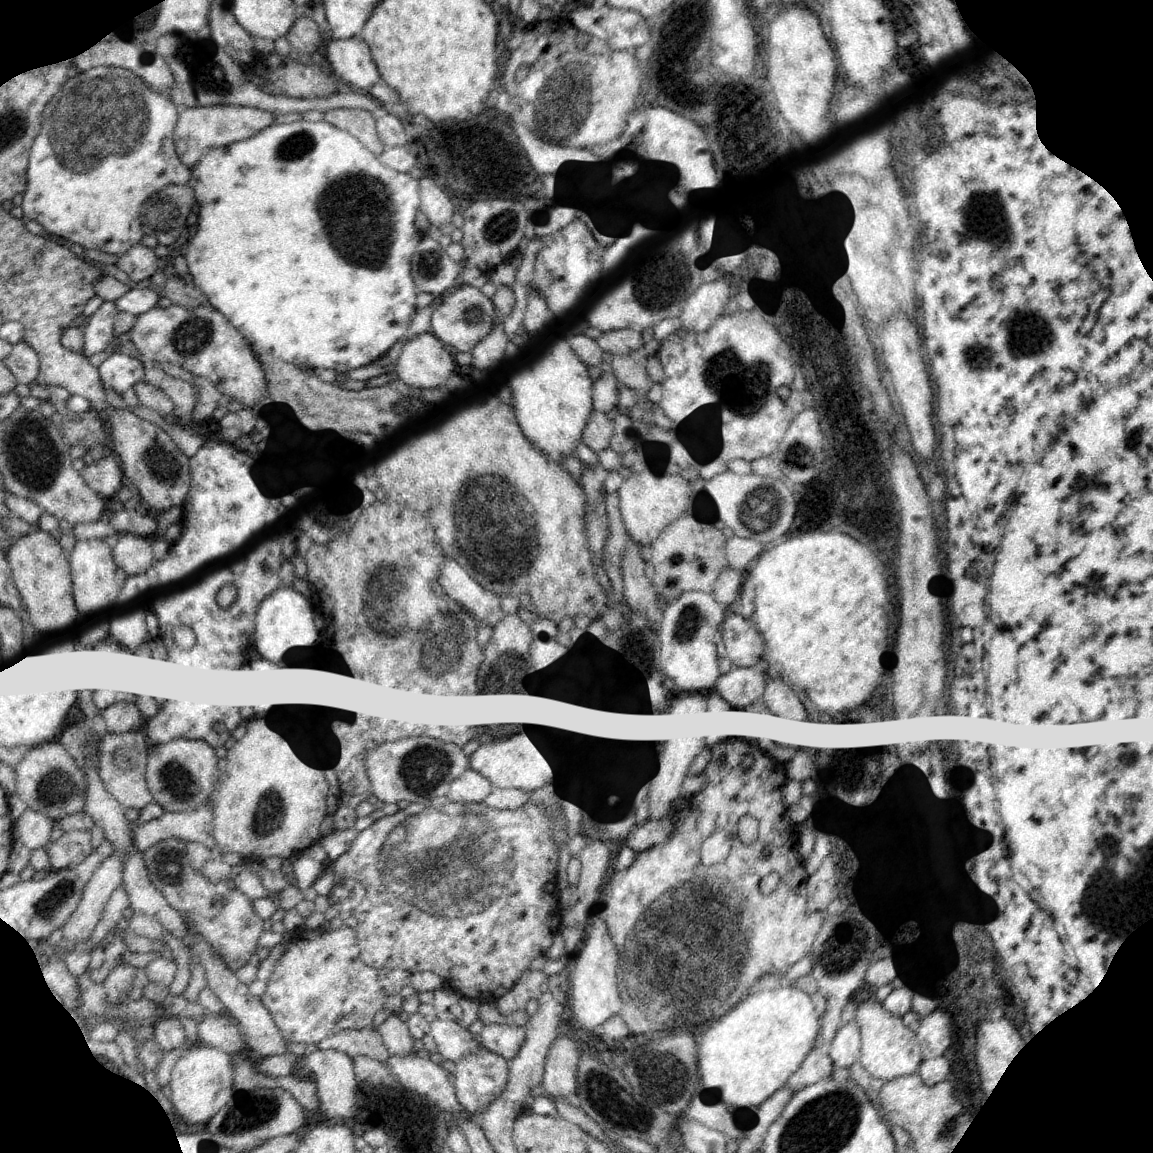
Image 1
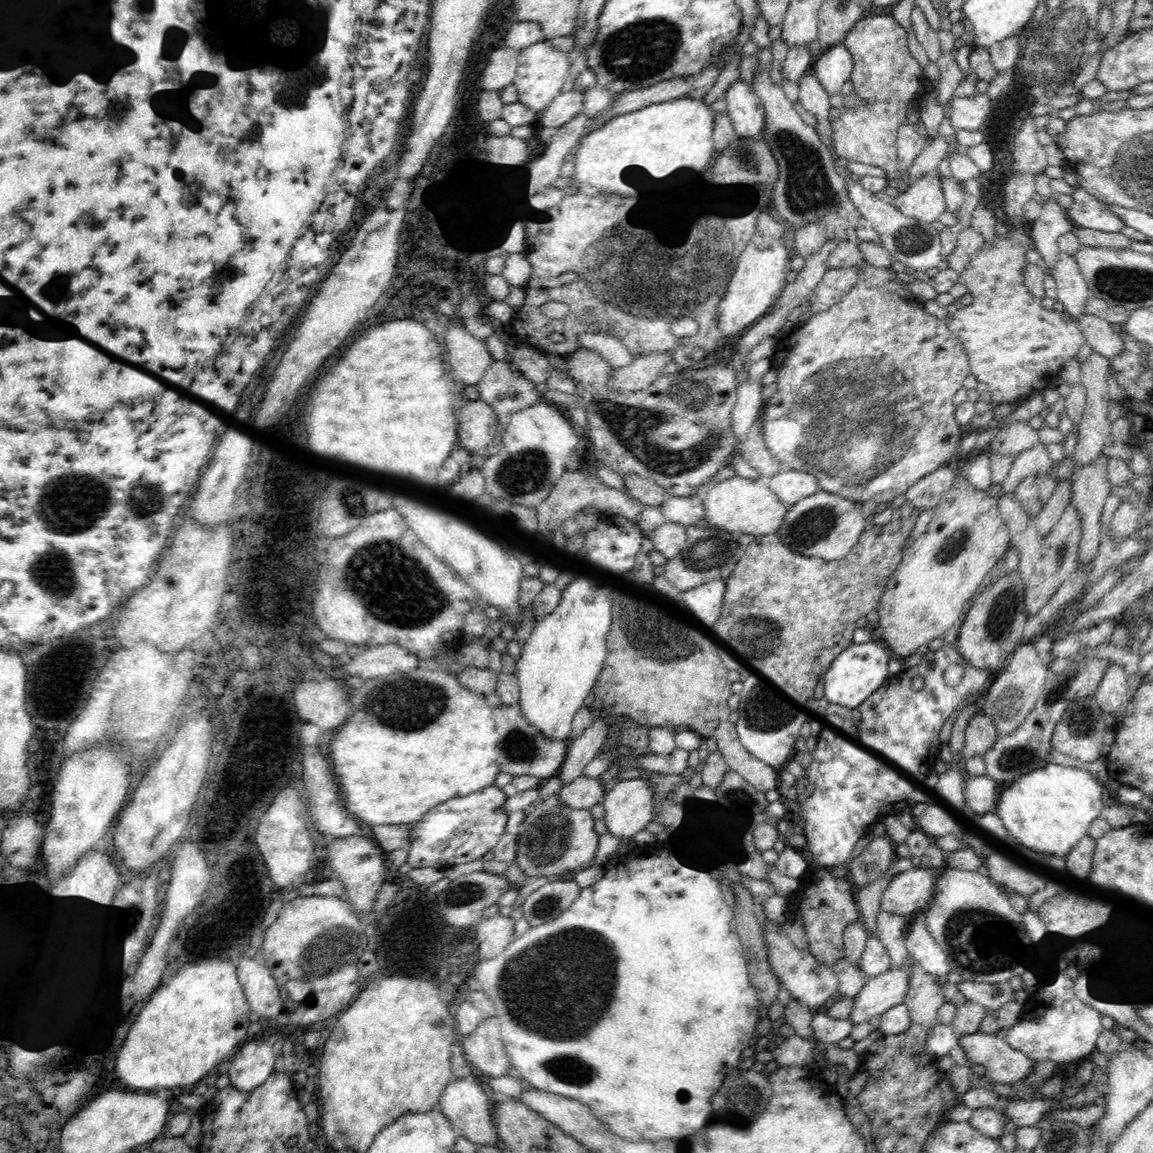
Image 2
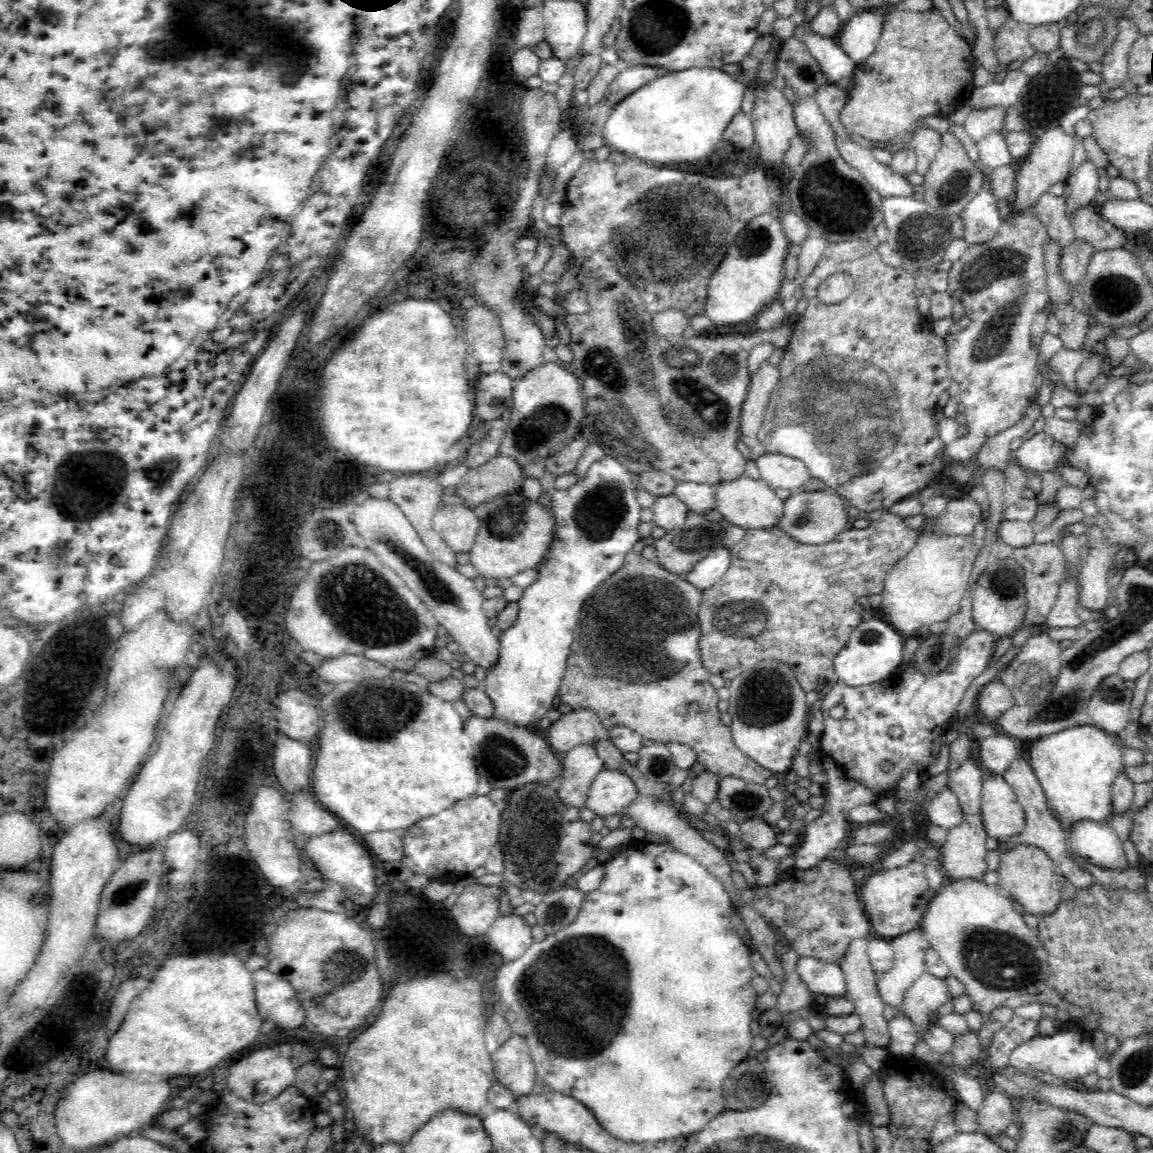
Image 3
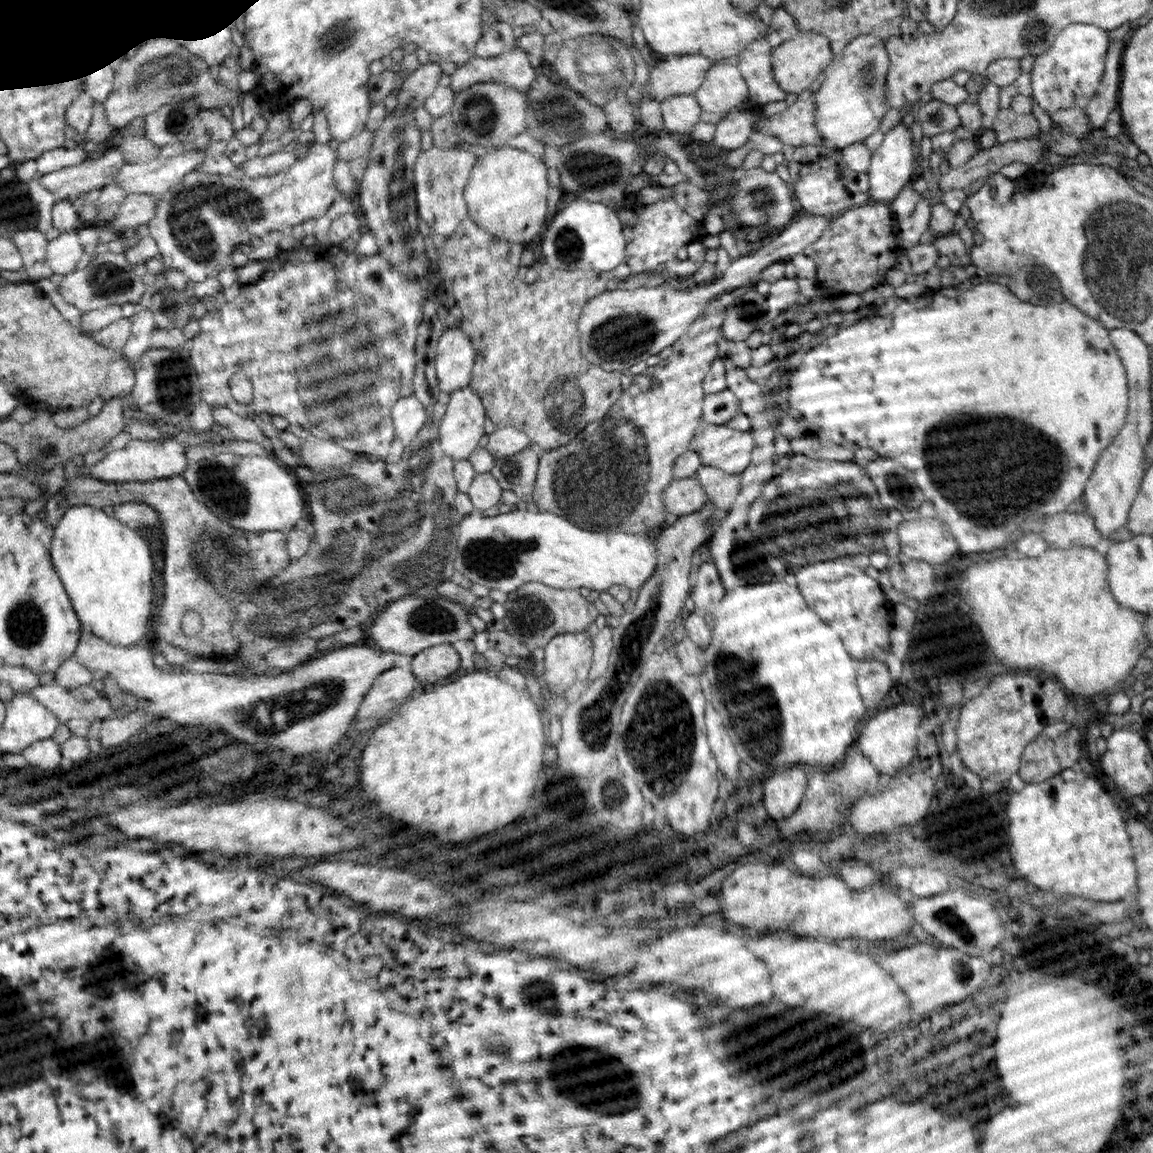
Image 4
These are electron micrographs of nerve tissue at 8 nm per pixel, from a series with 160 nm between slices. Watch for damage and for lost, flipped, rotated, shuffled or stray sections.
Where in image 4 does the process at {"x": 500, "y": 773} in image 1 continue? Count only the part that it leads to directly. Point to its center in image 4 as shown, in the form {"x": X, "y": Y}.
{"x": 462, "y": 429}

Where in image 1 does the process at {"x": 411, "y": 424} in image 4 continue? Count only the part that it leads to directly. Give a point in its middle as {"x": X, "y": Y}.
{"x": 470, "y": 787}

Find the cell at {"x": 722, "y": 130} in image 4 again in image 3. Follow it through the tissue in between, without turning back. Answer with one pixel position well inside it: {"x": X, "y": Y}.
{"x": 945, "y": 811}

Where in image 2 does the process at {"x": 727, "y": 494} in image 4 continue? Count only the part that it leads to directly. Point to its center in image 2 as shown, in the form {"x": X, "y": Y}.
{"x": 582, "y": 795}

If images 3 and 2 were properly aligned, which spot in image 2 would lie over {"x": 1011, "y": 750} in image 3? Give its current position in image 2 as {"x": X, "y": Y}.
{"x": 989, "y": 793}

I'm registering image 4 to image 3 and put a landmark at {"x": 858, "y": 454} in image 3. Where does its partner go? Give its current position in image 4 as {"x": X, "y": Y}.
{"x": 385, "y": 335}

